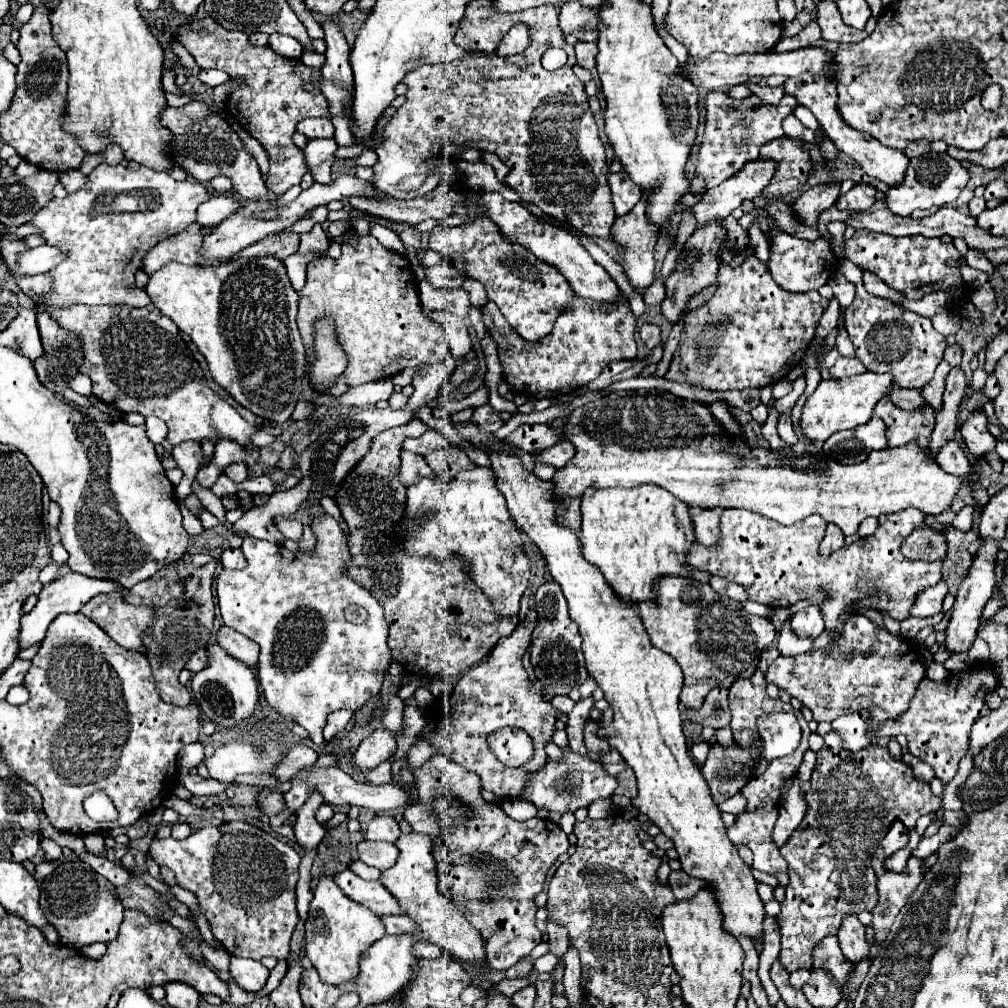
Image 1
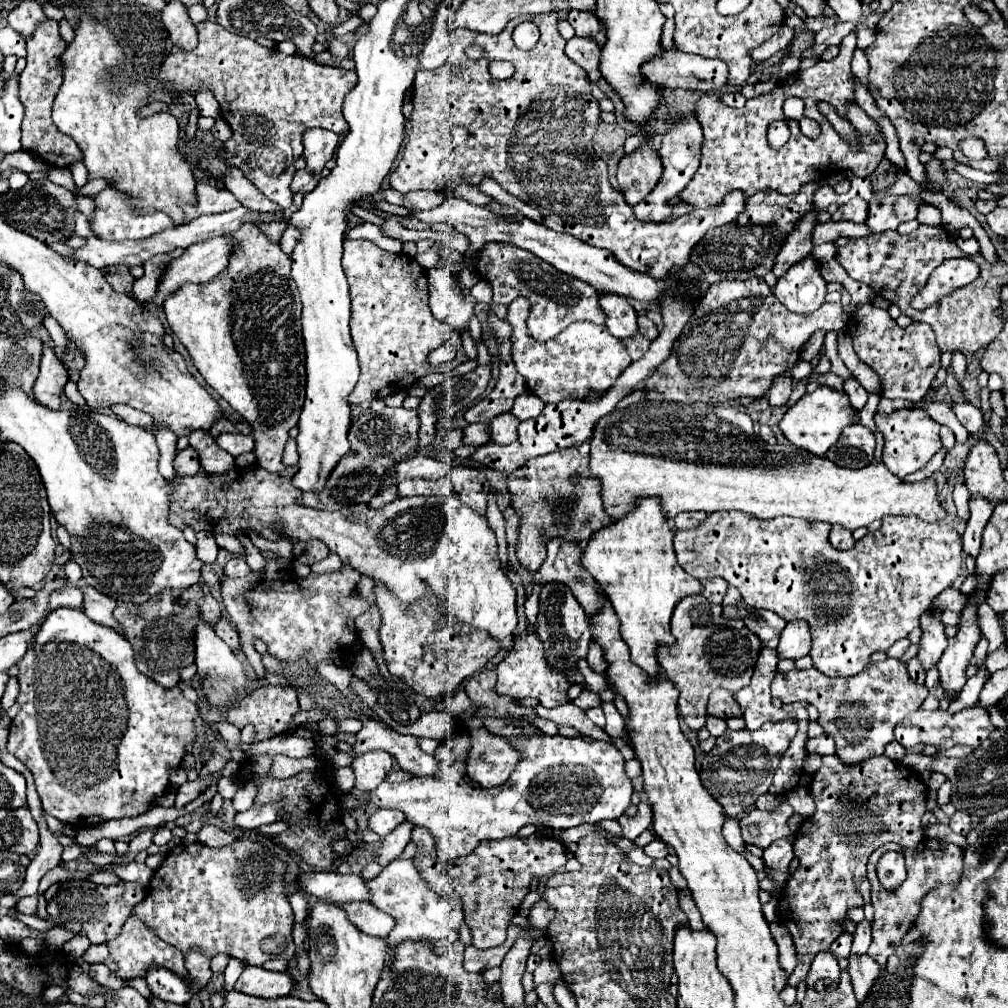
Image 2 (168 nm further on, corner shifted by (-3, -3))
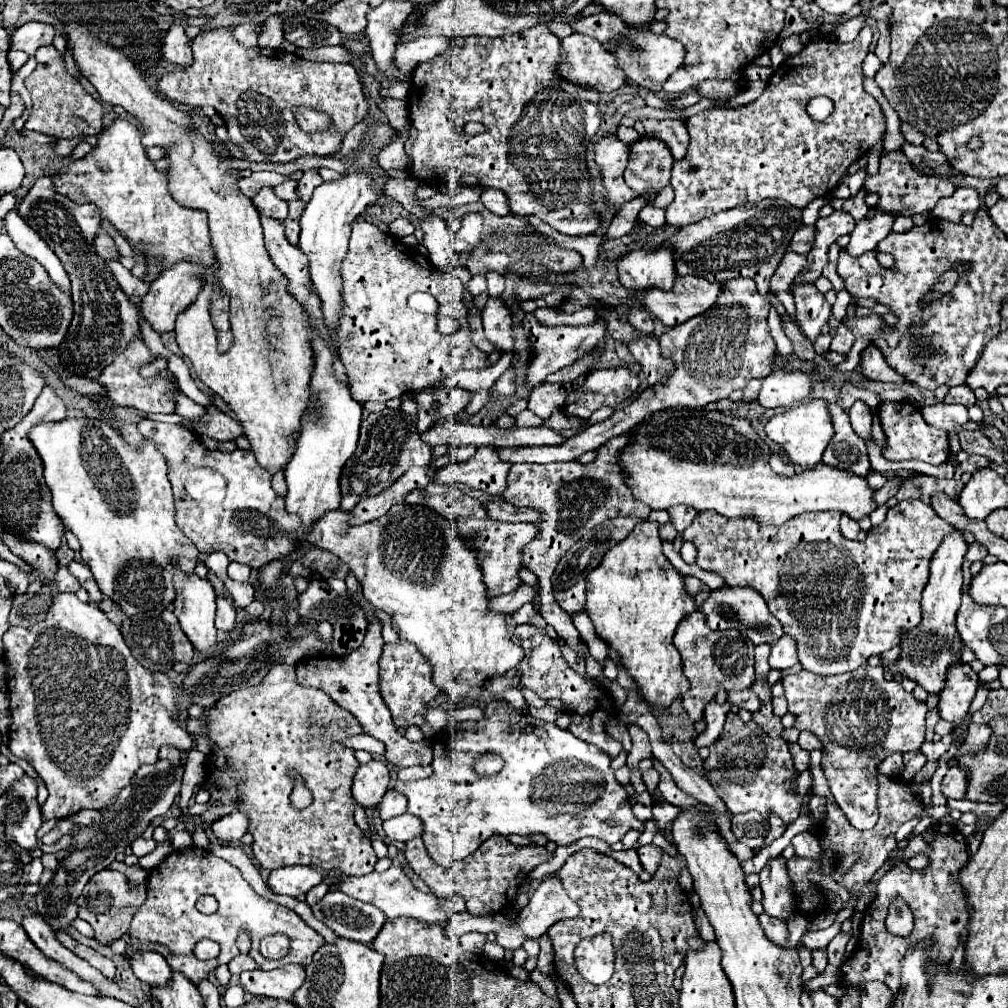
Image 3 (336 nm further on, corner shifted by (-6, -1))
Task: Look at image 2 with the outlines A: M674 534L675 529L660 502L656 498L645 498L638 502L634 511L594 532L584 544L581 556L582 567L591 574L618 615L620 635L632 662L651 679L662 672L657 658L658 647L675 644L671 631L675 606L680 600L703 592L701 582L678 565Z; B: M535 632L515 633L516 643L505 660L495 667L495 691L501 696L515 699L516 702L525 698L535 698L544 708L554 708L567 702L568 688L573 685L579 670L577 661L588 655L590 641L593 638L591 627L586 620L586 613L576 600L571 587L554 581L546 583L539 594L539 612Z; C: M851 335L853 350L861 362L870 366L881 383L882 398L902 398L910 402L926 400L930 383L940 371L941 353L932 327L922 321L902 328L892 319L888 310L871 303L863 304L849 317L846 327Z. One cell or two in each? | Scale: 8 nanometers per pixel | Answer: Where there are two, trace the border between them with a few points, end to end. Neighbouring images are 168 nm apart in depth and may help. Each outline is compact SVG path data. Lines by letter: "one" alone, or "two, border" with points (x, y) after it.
A: one
B: two, border (541, 640), (547, 663), (556, 672), (561, 672), (572, 680)
C: one

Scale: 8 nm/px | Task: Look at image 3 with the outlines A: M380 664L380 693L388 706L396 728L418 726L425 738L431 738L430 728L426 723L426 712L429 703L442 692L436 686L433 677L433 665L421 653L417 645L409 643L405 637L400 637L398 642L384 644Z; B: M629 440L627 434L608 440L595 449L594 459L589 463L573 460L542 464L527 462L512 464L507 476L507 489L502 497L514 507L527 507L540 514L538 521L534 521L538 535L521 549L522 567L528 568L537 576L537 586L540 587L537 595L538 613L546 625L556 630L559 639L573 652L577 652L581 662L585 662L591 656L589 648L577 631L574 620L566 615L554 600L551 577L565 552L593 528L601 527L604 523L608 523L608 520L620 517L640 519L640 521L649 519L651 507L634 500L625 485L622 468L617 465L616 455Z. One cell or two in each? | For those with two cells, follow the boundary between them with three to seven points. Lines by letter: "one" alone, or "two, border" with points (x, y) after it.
A: one
B: one

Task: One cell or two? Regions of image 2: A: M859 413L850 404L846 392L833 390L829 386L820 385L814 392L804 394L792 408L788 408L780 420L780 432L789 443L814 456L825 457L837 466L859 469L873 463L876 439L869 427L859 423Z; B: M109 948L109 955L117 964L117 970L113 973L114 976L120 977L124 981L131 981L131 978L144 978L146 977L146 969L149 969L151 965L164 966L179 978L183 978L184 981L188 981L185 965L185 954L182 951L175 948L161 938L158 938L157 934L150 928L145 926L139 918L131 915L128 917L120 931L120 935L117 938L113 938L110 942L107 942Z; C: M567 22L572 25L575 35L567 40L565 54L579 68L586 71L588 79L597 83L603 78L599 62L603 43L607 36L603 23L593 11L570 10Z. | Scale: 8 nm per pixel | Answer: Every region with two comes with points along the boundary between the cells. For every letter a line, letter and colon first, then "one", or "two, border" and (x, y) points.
A: two, border (857, 422), (847, 425), (840, 432), (837, 440), (825, 452), (825, 456)
B: one
C: two, border (574, 35), (592, 37), (601, 46)

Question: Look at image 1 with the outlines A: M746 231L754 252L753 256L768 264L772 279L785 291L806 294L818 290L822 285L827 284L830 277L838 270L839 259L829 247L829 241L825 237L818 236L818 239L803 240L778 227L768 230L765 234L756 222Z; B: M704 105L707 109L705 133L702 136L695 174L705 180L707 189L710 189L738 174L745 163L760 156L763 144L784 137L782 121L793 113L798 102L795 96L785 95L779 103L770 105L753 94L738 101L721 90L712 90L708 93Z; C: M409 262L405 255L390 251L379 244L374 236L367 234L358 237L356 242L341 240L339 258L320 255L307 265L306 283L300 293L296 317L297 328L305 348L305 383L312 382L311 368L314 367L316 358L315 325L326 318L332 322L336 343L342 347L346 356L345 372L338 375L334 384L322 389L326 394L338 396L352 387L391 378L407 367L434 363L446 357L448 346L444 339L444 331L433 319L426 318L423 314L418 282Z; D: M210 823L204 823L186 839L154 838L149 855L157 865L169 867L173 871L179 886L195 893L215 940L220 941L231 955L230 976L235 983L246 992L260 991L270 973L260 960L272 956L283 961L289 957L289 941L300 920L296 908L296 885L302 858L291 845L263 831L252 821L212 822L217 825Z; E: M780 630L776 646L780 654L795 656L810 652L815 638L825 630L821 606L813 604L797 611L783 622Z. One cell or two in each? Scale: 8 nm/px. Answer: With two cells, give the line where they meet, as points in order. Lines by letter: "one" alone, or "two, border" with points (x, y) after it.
A: two, border (766, 234), (769, 253), (768, 263)
B: one
C: one
D: two, border (231, 956), (234, 954), (259, 960)
E: two, border (790, 618), (790, 626), (799, 635), (811, 635), (814, 638)

